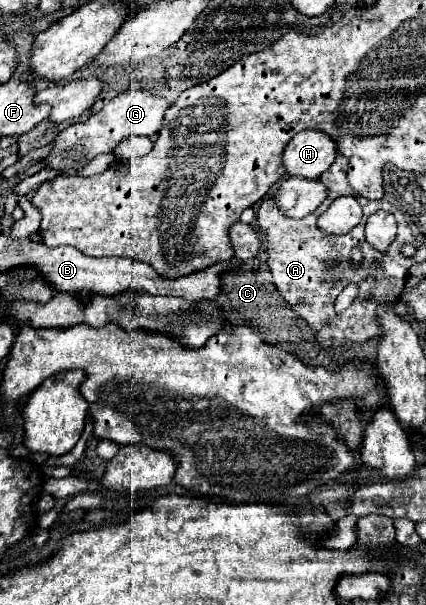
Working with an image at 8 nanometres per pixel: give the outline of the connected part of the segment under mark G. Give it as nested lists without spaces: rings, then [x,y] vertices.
[[[124,91],[118,97],[114,97],[110,103],[106,103],[98,113],[94,113],[84,123],[72,123],[68,129],[64,129],[56,137],[54,151],[46,157],[48,165],[52,169],[64,171],[64,175],[78,175],[78,171],[84,169],[86,163],[90,163],[96,155],[112,153],[112,149],[128,135],[156,135],[164,125],[164,113],[170,109],[170,103],[166,99],[154,97],[146,91]]]

